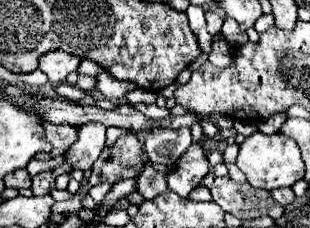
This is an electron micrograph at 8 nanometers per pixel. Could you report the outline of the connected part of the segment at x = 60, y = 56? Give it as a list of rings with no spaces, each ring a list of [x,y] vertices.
[[[48,51],[38,59],[38,67],[48,75],[50,83],[62,83],[68,73],[76,71],[80,59],[64,51]]]

